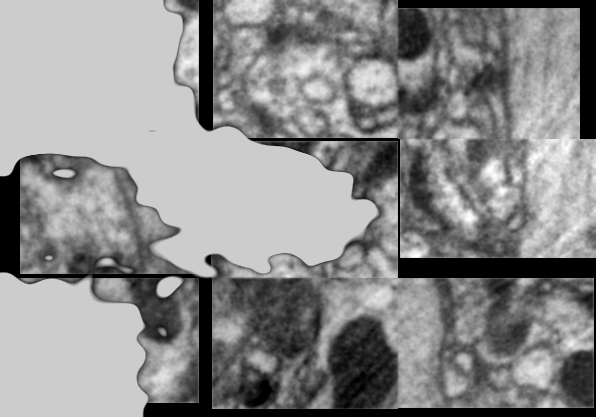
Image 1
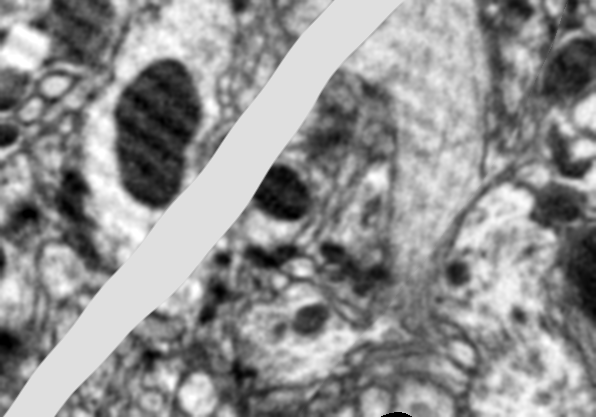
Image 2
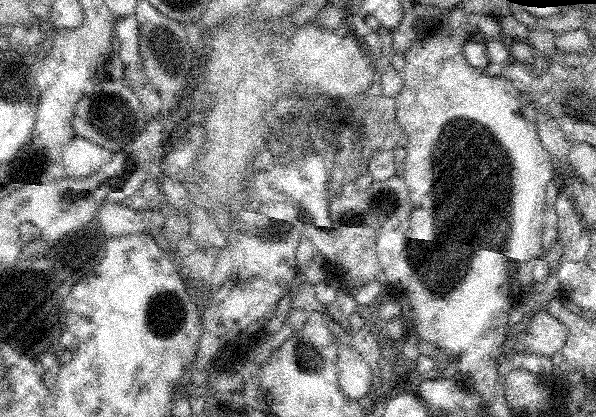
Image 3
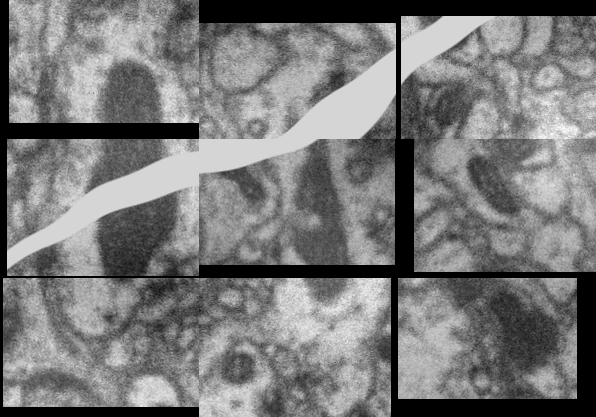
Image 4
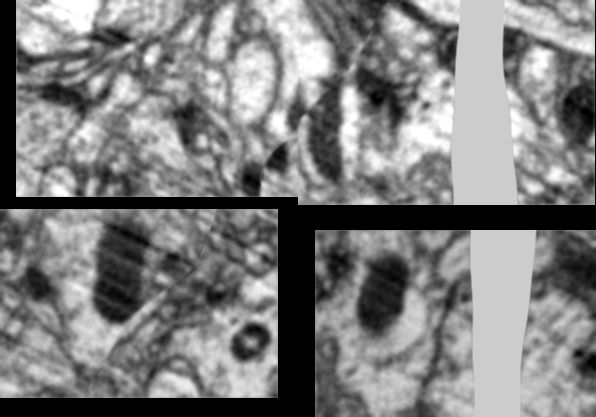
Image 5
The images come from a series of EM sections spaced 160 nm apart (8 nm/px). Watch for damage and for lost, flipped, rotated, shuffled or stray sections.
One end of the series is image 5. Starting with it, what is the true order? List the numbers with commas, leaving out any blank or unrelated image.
5, 4, 3, 2, 1

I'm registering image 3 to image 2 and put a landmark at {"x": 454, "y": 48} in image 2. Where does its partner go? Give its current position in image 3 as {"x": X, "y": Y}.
{"x": 222, "y": 67}

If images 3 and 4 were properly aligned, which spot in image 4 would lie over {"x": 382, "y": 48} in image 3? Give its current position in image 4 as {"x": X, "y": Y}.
{"x": 207, "y": 33}

